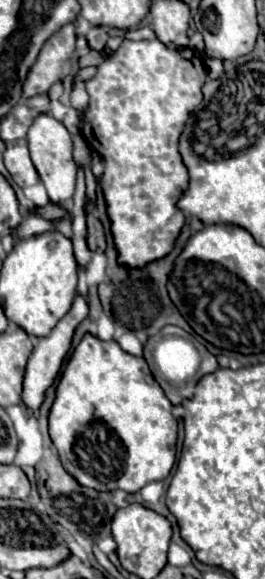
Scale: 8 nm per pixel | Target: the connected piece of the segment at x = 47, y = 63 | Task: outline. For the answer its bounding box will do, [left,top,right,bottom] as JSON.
[22,24,76,98]

